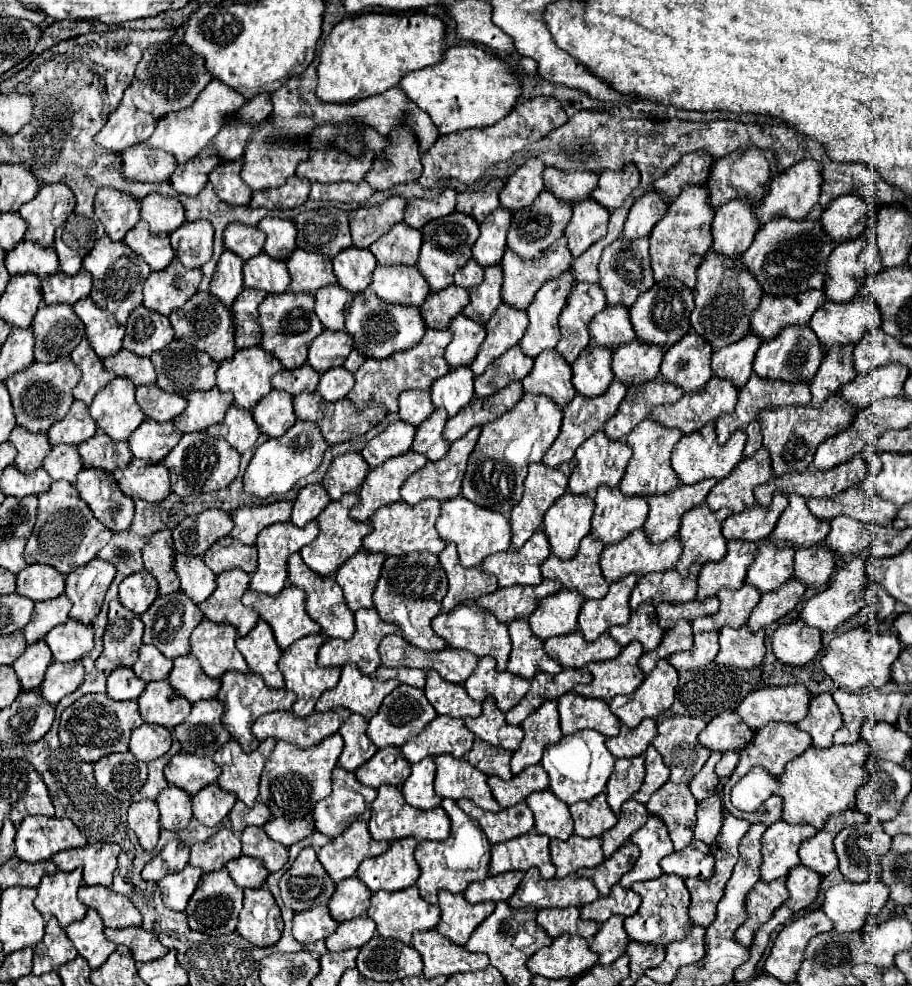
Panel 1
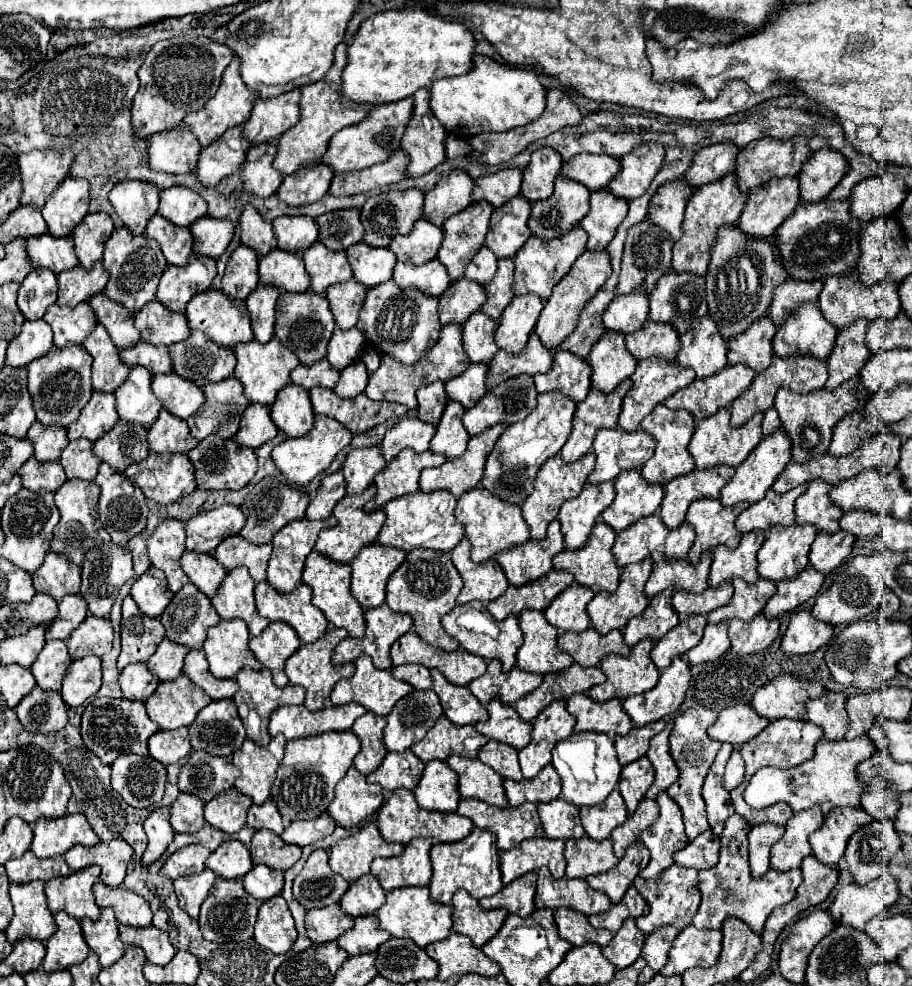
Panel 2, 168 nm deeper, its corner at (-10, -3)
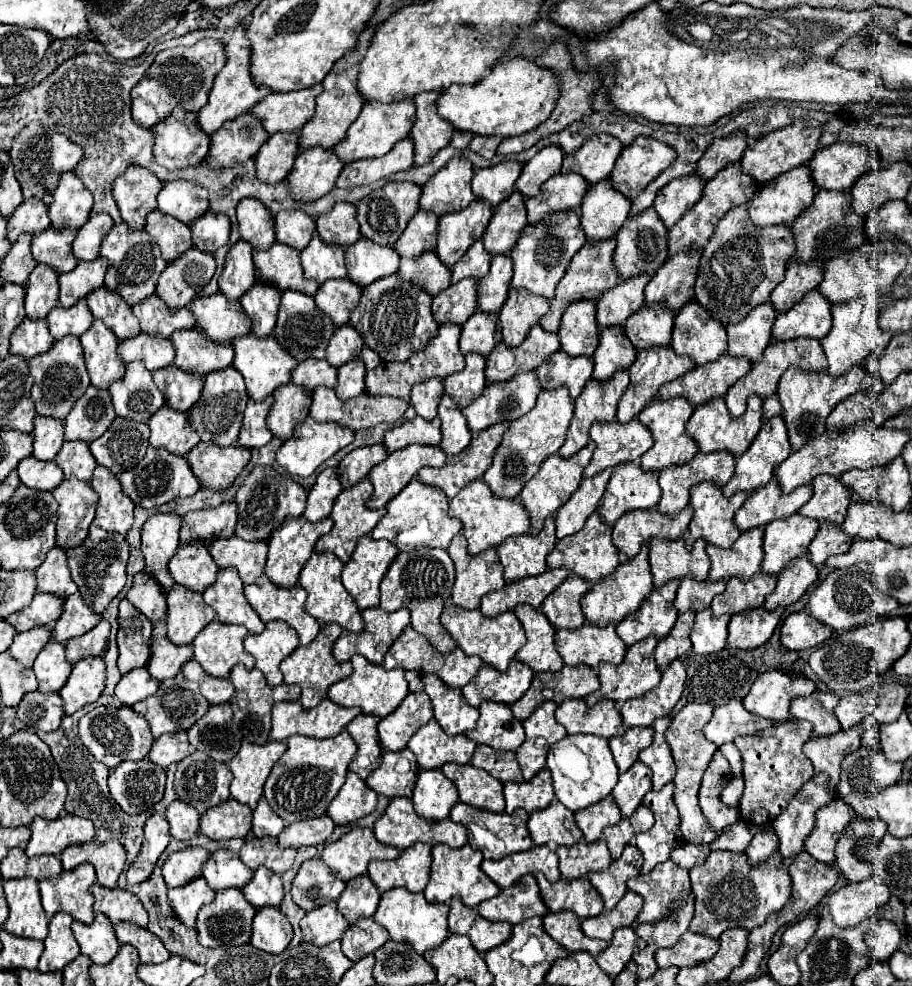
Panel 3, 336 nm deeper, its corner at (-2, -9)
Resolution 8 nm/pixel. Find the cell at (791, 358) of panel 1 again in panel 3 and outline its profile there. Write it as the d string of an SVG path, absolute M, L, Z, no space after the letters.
M809 291L791 311L777 315L771 335L775 341L809 337L825 339L831 331L831 305L817 291Z

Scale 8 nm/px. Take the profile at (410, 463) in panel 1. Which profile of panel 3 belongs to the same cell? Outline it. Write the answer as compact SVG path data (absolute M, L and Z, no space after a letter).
M409 445L401 451L389 453L385 461L375 465L371 469L369 479L375 487L371 499L367 501L369 509L379 509L385 507L415 475L417 471L427 465L427 467L443 467L447 455L439 447L431 445Z

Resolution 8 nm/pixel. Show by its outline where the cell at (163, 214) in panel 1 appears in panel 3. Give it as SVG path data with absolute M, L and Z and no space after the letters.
M171 181L159 191L157 203L161 213L189 225L193 219L207 213L207 191L203 191L203 187L191 187L191 183Z

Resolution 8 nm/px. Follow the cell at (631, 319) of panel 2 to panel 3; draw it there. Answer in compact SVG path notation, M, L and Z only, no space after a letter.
M647 275L639 279L629 279L627 283L619 283L597 299L597 323L599 327L615 327L623 325L633 313L643 307L643 289L649 283Z

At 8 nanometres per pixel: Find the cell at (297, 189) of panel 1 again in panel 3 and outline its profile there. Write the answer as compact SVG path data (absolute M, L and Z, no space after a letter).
M311 147L311 151L297 155L295 165L285 181L295 201L311 203L335 187L341 169L343 161L337 159L333 149L323 151L321 147Z

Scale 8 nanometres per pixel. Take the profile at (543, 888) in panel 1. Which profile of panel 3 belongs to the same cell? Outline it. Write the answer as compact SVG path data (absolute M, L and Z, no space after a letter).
M535 873L535 879L539 883L541 899L551 913L569 909L577 913L581 919L597 917L603 913L603 901L595 887L587 883L587 879L559 879L555 883L549 883L545 881L543 873Z

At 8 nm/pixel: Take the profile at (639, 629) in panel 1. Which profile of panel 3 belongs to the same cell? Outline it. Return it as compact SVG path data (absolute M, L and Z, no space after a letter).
M671 581L663 589L653 591L633 615L625 617L617 625L617 635L625 641L625 645L633 645L647 637L663 639L671 631L677 619L677 611L673 611L675 591L677 581Z

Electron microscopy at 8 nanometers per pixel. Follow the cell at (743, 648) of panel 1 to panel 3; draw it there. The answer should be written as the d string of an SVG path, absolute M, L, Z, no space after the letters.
M763 607L755 611L745 611L729 621L729 637L727 647L731 649L757 649L767 643L773 635L783 609L765 611Z

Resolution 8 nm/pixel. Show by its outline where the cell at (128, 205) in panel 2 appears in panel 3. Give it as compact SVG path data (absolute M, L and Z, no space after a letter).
M129 167L113 181L113 199L131 229L145 227L145 217L157 209L155 197L161 187L159 179L143 167Z

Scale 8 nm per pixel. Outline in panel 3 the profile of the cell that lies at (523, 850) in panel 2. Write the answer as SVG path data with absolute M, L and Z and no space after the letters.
M537 845L537 847L529 849L529 851L507 855L503 859L499 859L499 861L485 859L481 863L481 869L501 889L511 887L519 877L523 877L527 873L541 871L549 881L557 881L559 875L561 875L559 873L559 859L557 859L555 851L551 851L547 845Z

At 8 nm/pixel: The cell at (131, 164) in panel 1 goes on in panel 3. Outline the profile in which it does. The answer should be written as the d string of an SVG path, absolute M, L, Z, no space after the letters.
M175 111L171 119L159 123L155 131L153 155L165 169L185 169L203 161L209 147L209 137L195 127L195 115Z

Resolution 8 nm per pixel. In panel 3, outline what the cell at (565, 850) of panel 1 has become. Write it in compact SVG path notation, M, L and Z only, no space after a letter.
M603 839L595 843L579 841L571 847L557 847L559 869L565 879L581 879L591 871L607 871L611 865L611 855Z

